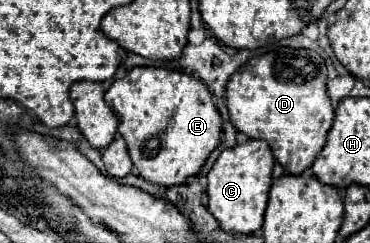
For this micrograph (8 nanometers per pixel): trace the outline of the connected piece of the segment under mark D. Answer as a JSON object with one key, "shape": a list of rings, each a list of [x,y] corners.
{"shape":[[[281,47],[251,57],[227,83],[225,97],[233,127],[249,139],[265,139],[273,157],[291,175],[311,167],[333,123],[333,107],[327,95],[327,65],[313,49]]]}

